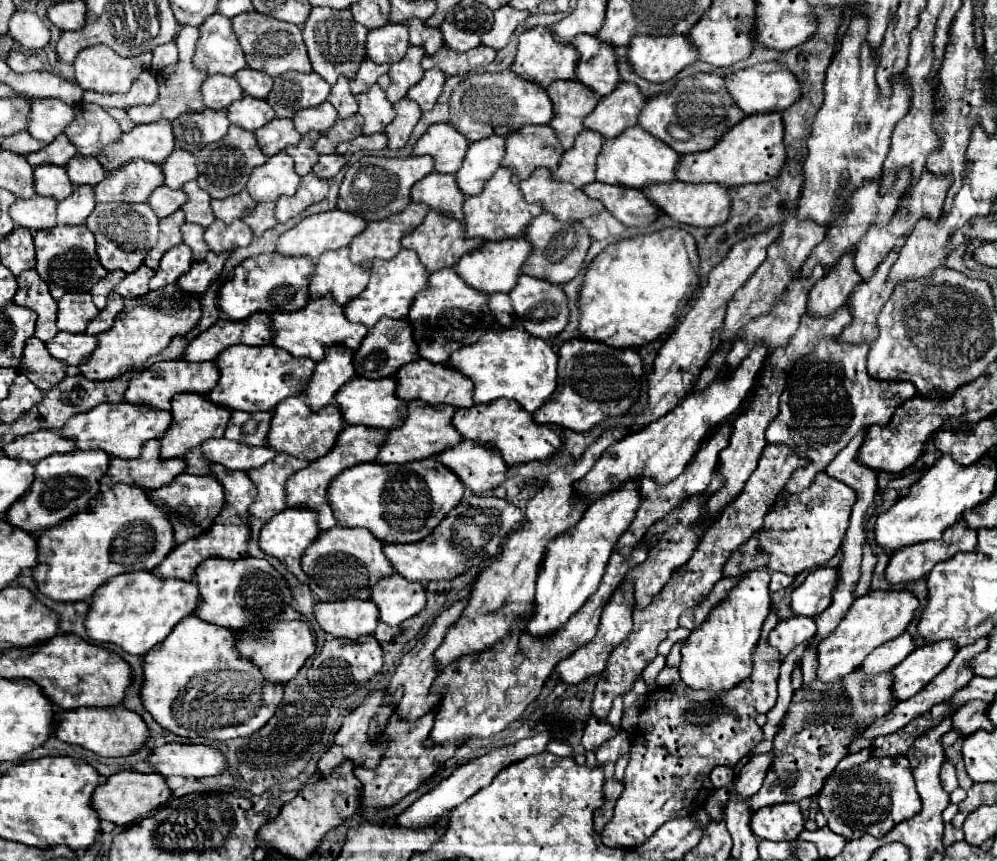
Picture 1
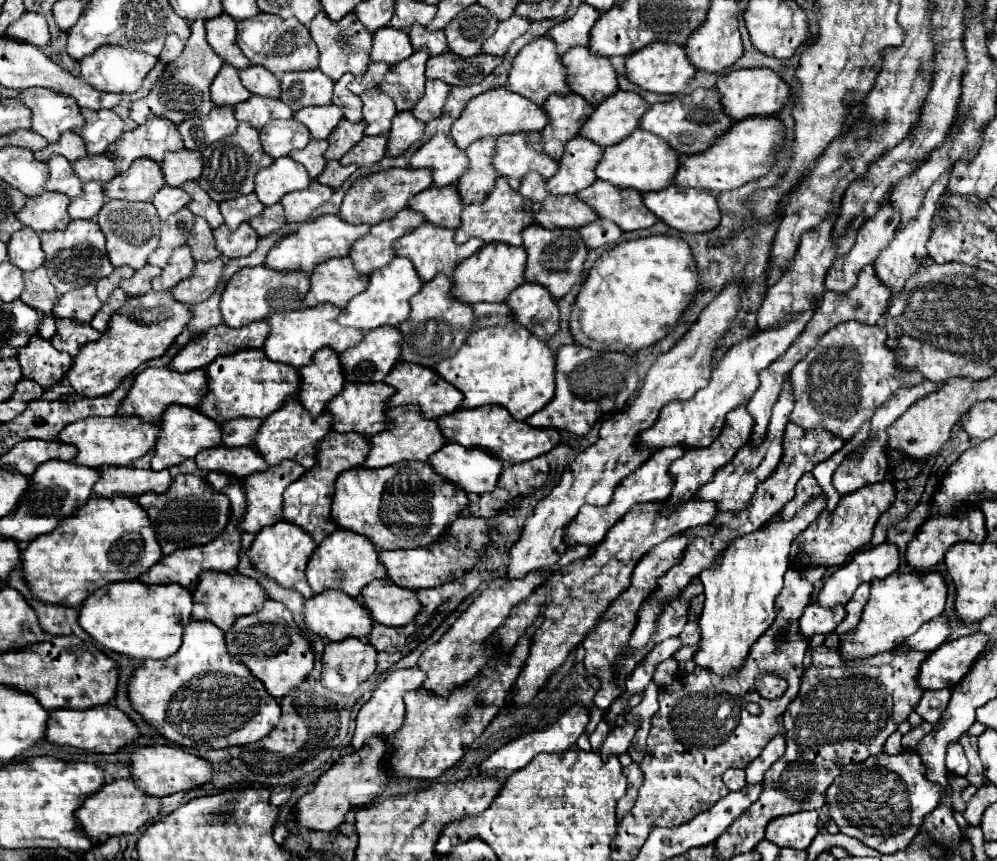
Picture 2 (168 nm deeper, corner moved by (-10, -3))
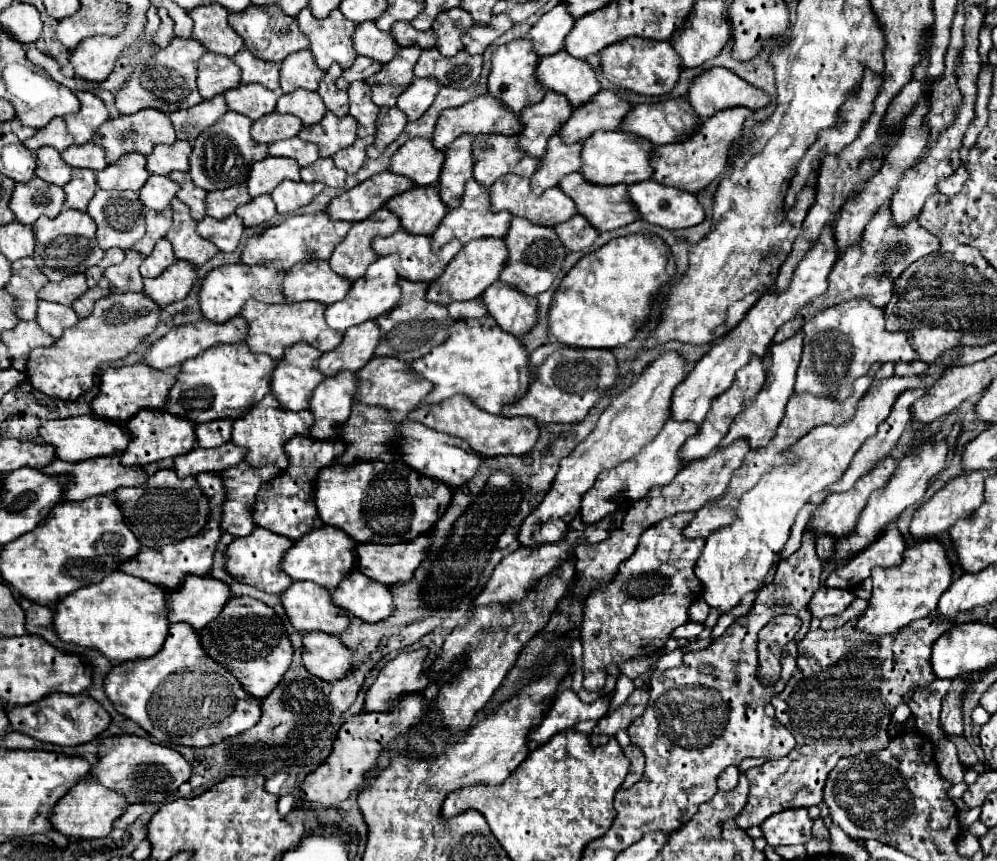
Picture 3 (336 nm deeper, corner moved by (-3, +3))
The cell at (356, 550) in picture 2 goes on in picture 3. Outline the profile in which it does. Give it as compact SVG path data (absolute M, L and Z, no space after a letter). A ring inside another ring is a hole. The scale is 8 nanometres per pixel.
M323 526L305 534L295 546L289 550L287 558L283 558L283 570L293 580L311 580L327 590L335 590L337 584L353 570L355 566L355 540L347 538L343 530L335 530L333 526Z

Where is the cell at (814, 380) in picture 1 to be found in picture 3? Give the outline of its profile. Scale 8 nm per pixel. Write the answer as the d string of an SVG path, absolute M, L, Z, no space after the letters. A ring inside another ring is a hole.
M851 300L829 306L803 324L805 346L797 370L795 392L811 392L845 400L853 392L853 382L867 374L873 362L915 360L917 354L909 344L907 332L887 332L883 308L867 300Z

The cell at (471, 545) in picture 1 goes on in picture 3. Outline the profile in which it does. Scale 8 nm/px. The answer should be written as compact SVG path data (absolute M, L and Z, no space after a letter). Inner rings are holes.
M427 536L391 546L357 544L357 570L385 586L393 586L401 580L411 580L413 570L425 558L429 544L431 542Z

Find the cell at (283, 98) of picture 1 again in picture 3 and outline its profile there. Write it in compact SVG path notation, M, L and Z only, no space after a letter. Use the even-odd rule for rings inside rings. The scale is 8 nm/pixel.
M299 50L281 62L281 90L285 94L293 92L295 88L317 90L323 74L325 70L315 64L311 50Z

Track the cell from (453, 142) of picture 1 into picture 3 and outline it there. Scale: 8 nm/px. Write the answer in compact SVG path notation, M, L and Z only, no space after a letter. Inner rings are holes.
M407 140L391 158L389 170L413 180L415 186L433 186L439 180L445 154L433 148L431 140Z

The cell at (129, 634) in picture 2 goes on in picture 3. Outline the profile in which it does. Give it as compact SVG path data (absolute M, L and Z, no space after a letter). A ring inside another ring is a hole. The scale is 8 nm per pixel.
M115 570L105 576L103 582L75 590L75 594L57 602L53 626L63 642L95 648L103 652L111 664L117 664L155 656L167 638L167 614L165 592L159 590L159 586Z

